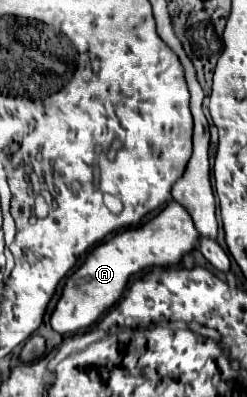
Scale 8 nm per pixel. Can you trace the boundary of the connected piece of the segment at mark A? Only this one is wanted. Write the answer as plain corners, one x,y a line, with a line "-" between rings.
171,201
153,219
137,227
125,229
115,237
111,237
109,241
97,245
85,257
83,265
67,277
63,285
63,293
49,317
53,331
65,335
91,327
99,319
99,315
123,295
125,285
133,273
153,269
159,265
161,267
177,265
185,253
197,249
197,241
199,241
199,233
195,231
191,217
187,217
187,211
181,205
175,205
175,201

